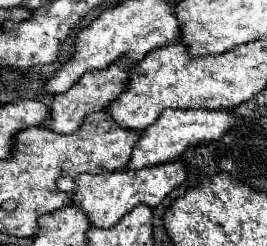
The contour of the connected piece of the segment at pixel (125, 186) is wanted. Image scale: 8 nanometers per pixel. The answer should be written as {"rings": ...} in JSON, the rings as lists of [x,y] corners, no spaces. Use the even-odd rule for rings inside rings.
{"rings":[[[170,161],[170,163],[162,163],[162,165],[144,167],[140,171],[124,171],[122,169],[122,171],[100,173],[100,175],[82,173],[76,179],[62,177],[56,181],[56,187],[72,197],[72,205],[80,207],[88,215],[92,227],[110,229],[120,221],[120,217],[124,217],[128,211],[132,211],[138,203],[148,205],[148,207],[160,205],[162,199],[172,189],[176,189],[180,183],[184,183],[184,179],[186,179],[184,163],[182,161]]]}

